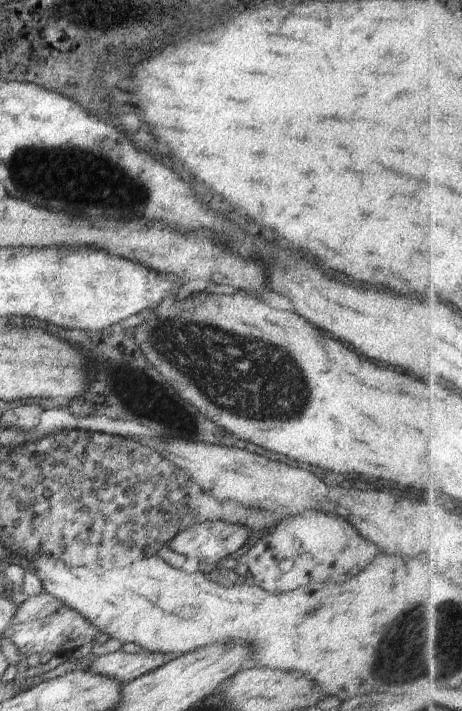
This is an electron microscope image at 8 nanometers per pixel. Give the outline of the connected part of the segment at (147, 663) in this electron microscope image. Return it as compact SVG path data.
M143 649L136 653L117 651L100 656L96 655L87 670L127 683L162 668L164 664L174 660L174 657L174 654L147 652Z

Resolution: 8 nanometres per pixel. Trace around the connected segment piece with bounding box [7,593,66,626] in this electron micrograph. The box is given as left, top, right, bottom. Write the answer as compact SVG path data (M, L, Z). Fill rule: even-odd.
M50 593L28 596L22 604L19 604L17 611L7 626L26 621L40 620L50 616L50 614L54 614L58 609L65 610L65 608L66 604L56 600Z

